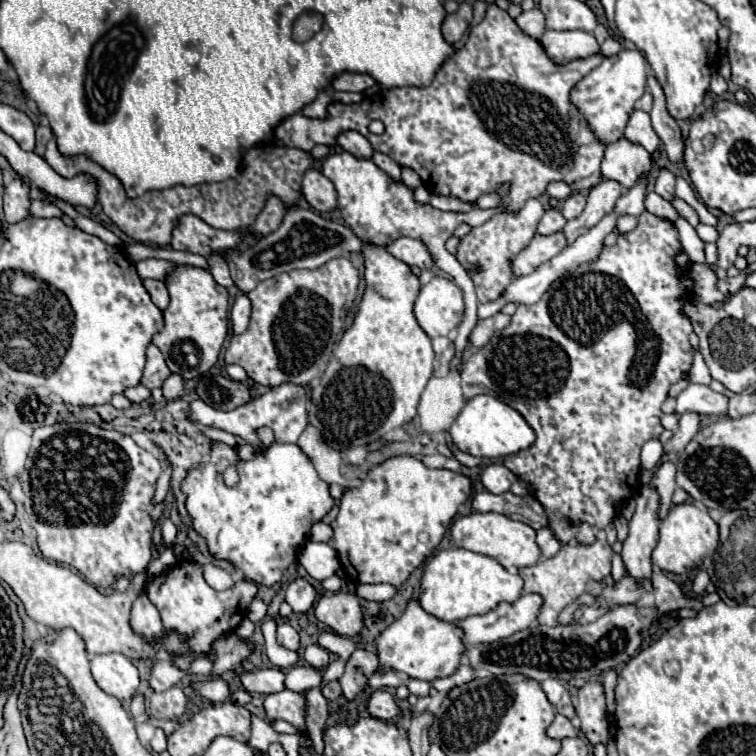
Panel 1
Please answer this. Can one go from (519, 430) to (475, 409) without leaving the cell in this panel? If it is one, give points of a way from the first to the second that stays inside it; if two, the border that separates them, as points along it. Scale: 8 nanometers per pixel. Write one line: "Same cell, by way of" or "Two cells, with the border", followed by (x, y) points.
Same cell, by way of (480, 425)

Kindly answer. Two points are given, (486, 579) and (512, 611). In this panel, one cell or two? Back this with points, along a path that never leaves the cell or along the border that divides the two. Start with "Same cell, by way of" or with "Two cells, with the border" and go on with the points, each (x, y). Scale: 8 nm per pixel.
Two cells, with the border (457, 623), (470, 616), (486, 614), (486, 612), (496, 608), (500, 602), (515, 602), (523, 593)

